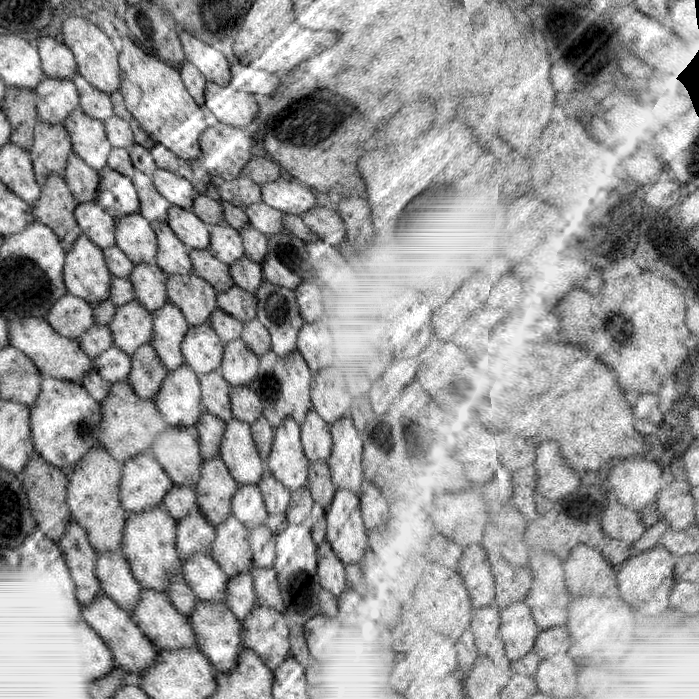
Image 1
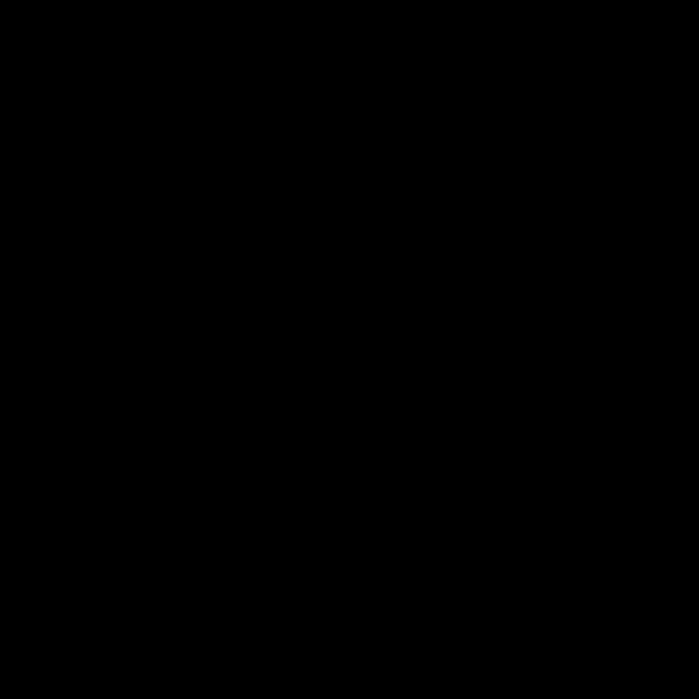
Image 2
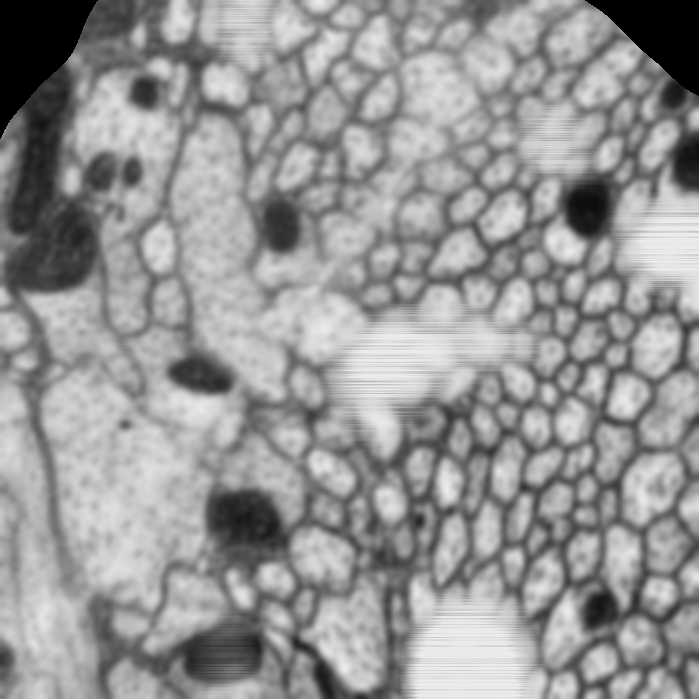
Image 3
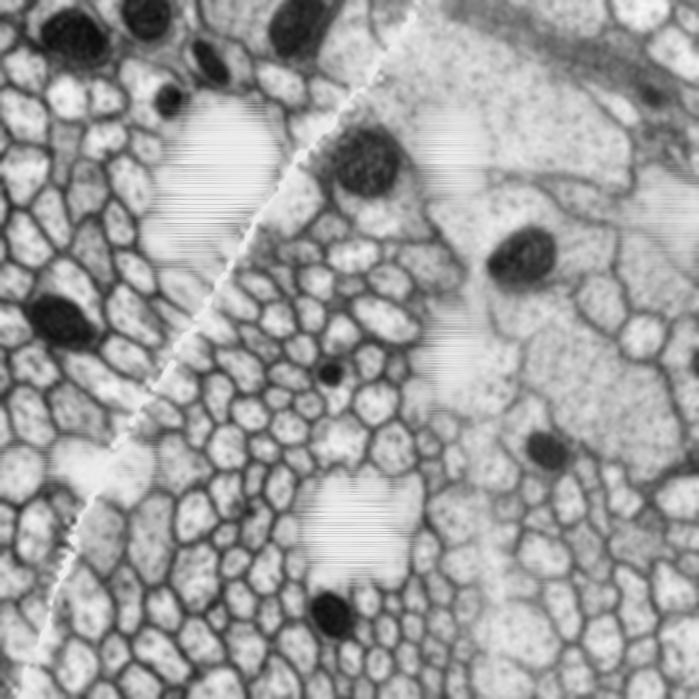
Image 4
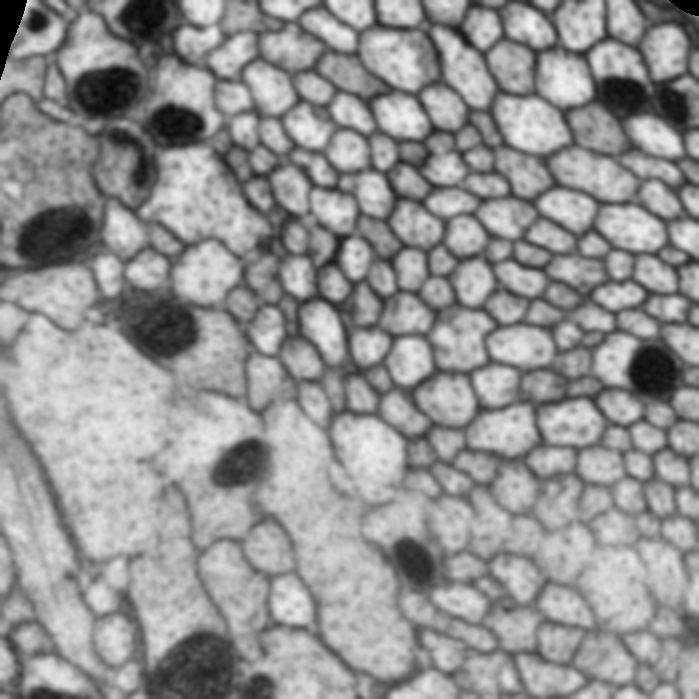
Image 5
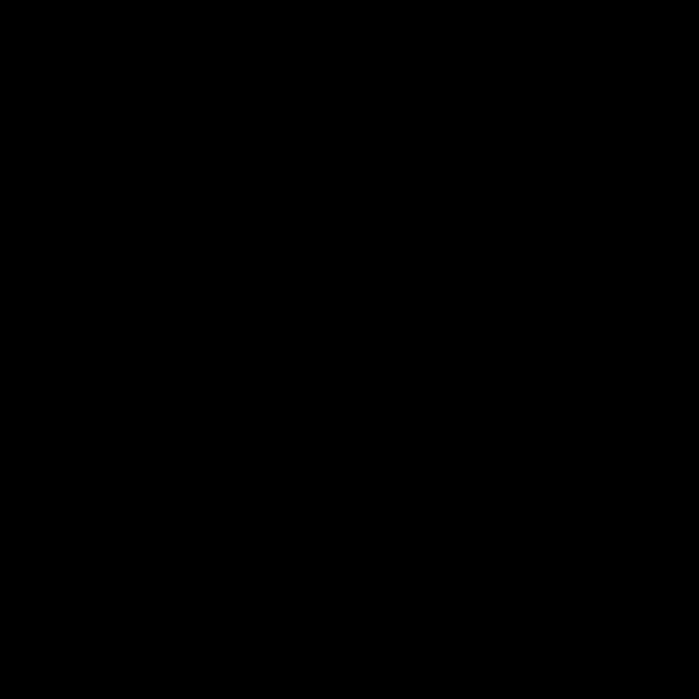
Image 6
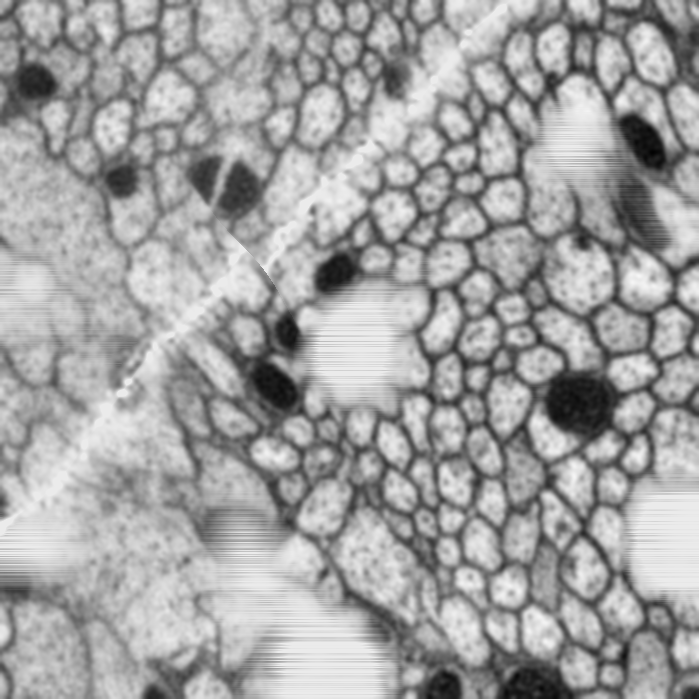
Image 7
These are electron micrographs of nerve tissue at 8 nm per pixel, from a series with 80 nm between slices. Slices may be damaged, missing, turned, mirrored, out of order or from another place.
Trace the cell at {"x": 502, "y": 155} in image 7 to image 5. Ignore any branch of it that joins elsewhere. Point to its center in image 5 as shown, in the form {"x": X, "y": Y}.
{"x": 630, "y": 226}

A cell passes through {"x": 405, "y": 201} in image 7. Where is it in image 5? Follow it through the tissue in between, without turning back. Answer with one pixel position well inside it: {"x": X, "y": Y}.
{"x": 531, "y": 281}

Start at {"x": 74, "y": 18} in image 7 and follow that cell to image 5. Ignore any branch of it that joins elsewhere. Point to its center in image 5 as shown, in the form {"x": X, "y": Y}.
{"x": 542, "y": 679}

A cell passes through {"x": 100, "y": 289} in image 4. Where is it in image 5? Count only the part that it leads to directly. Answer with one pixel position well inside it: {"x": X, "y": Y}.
{"x": 347, "y": 70}

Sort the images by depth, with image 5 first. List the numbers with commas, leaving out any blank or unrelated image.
5, 3, 4, 1, 7

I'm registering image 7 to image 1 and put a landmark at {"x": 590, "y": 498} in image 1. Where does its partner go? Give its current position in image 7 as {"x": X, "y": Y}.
{"x": 31, "y": 91}

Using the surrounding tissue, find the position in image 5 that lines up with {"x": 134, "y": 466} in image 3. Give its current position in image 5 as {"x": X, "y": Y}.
{"x": 107, "y": 424}

